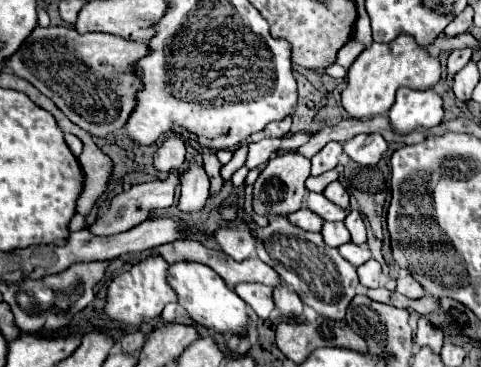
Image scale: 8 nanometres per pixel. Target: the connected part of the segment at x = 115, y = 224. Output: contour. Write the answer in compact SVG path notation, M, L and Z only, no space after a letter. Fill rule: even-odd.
M174 169L164 181L158 179L152 183L134 185L130 191L116 195L110 203L110 211L104 213L96 223L88 225L88 229L94 235L114 235L140 225L148 217L148 211L172 205L178 175L180 173Z

